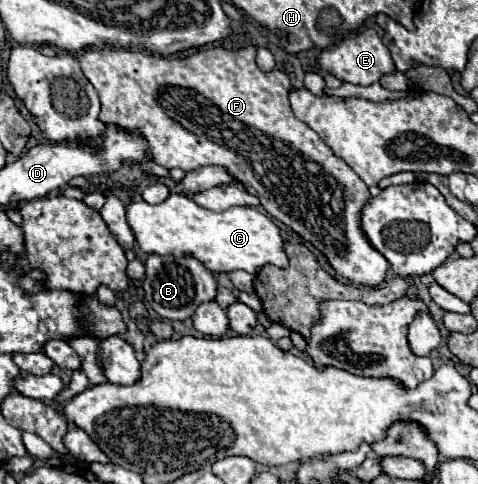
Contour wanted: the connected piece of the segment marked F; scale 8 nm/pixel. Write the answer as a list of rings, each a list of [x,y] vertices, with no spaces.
[[[245,45],[239,49],[227,49],[227,47],[203,47],[197,49],[193,55],[189,57],[161,57],[161,55],[153,55],[153,53],[145,53],[145,51],[131,51],[131,49],[87,49],[81,57],[81,71],[83,75],[91,81],[91,85],[95,87],[95,91],[99,93],[101,99],[101,113],[99,119],[103,123],[113,123],[113,125],[121,125],[121,129],[129,129],[129,133],[141,133],[141,137],[145,137],[147,145],[149,145],[149,155],[155,163],[163,165],[165,169],[173,169],[179,167],[183,171],[193,171],[205,165],[221,165],[223,169],[227,169],[227,173],[233,173],[233,177],[253,195],[257,195],[261,199],[261,205],[265,207],[265,211],[279,219],[281,223],[289,225],[293,231],[297,231],[305,241],[313,243],[331,263],[331,267],[341,275],[347,277],[351,283],[363,283],[363,285],[379,285],[385,279],[387,267],[389,263],[385,261],[385,257],[381,253],[377,253],[377,249],[373,249],[373,245],[369,245],[369,241],[365,241],[365,233],[361,233],[361,209],[365,209],[365,205],[369,205],[369,201],[373,199],[369,193],[369,187],[361,181],[361,177],[357,177],[357,173],[353,173],[353,169],[349,169],[349,165],[345,165],[345,161],[341,161],[341,157],[337,157],[323,141],[317,133],[313,133],[313,129],[309,129],[309,125],[305,125],[303,121],[297,121],[297,117],[293,117],[291,105],[289,105],[289,91],[291,91],[291,79],[287,77],[285,71],[281,71],[279,67],[273,67],[269,73],[261,71],[255,63],[255,45]]]

